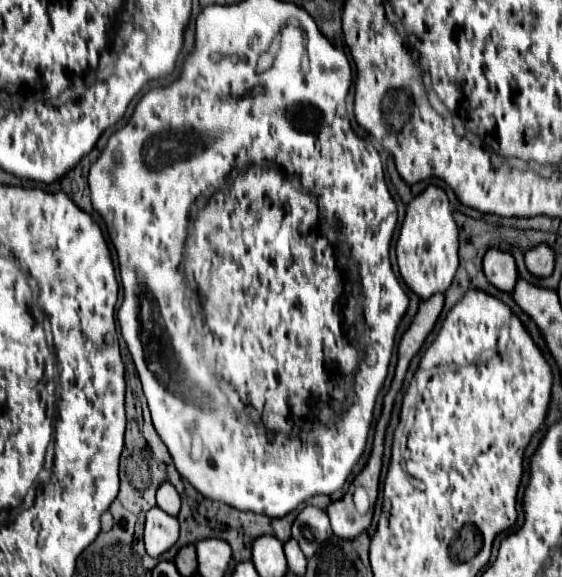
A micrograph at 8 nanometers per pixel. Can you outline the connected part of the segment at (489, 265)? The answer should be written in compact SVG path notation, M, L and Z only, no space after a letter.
M488 249L488 253L484 255L484 273L488 281L500 291L514 291L514 285L518 281L518 269L512 253Z

